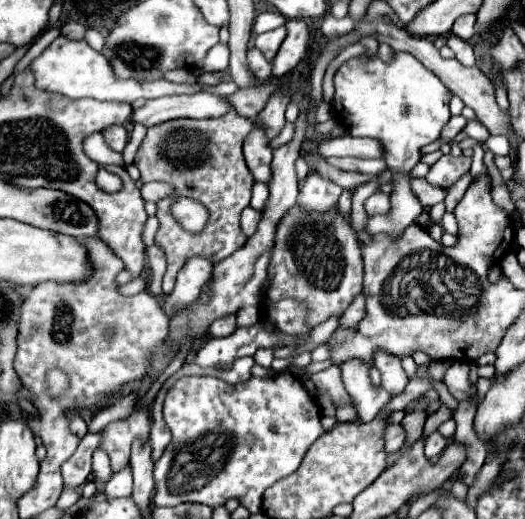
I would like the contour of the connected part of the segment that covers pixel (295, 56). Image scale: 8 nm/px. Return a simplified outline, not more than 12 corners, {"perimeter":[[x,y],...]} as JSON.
{"perimeter":[[287,21],[287,37],[273,59],[273,77],[303,61],[309,47],[305,21]]}

